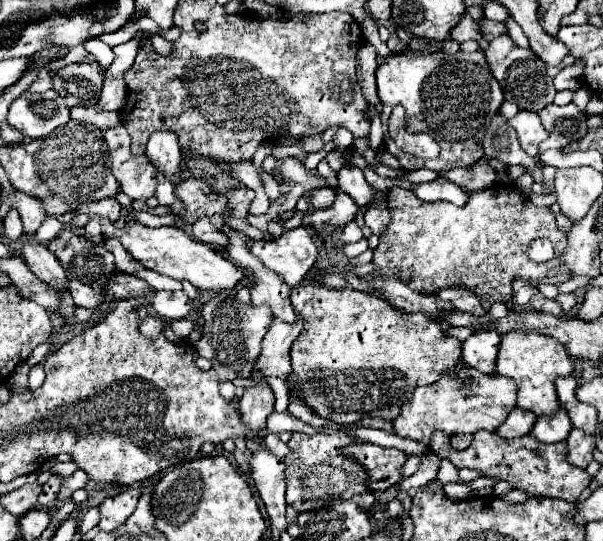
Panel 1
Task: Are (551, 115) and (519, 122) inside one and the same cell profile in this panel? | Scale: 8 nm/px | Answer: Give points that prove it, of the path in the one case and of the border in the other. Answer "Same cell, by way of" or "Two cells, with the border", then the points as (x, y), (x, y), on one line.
Two cells, with the border (536, 157), (539, 151), (539, 145), (549, 136), (548, 131), (544, 128), (544, 125), (542, 124), (539, 113)

